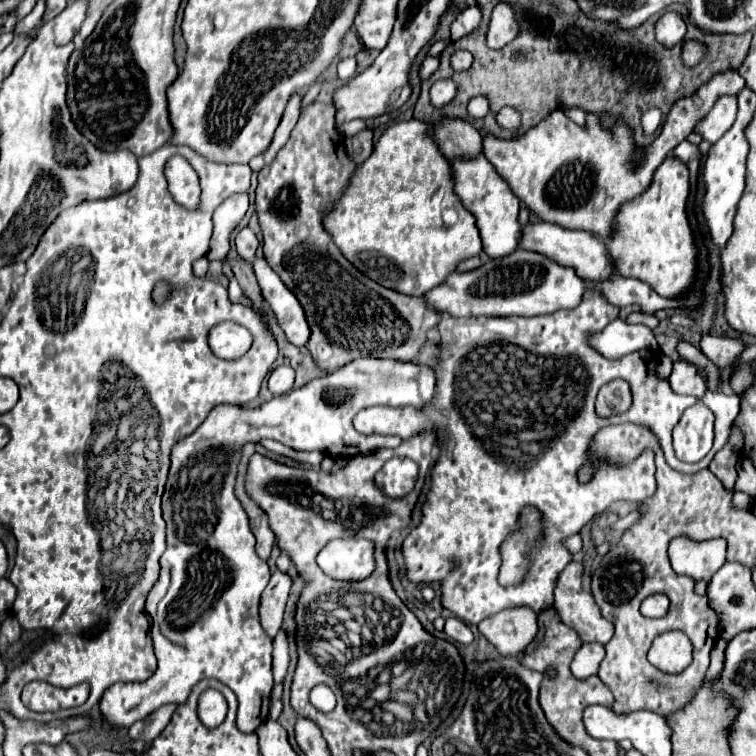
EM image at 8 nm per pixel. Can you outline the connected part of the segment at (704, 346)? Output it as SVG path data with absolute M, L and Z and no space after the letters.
M704 334L700 340L700 350L718 366L728 366L736 360L736 356L744 350L742 340L736 338L722 338L722 336L710 336Z

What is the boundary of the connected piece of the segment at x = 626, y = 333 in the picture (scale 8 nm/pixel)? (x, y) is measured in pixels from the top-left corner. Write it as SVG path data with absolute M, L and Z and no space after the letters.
M616 318L602 331L590 336L588 344L596 348L596 352L602 352L602 356L608 360L618 360L620 356L626 356L642 348L658 350L652 330L648 330L646 326L630 326L620 318Z

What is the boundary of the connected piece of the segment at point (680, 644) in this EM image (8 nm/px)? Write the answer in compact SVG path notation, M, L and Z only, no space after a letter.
M664 632L652 642L648 660L662 672L680 674L692 664L692 644L682 632Z

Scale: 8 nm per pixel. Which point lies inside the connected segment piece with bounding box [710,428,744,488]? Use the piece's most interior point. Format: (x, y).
(723, 464)

